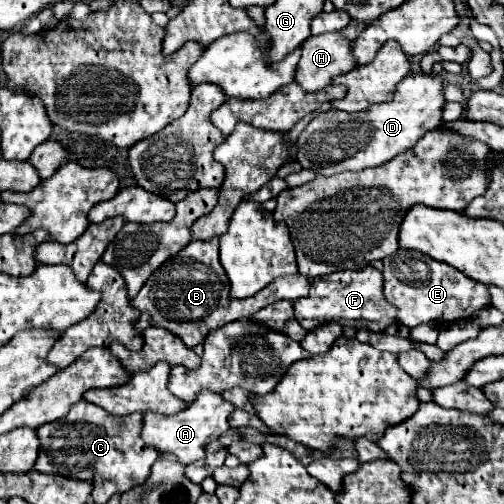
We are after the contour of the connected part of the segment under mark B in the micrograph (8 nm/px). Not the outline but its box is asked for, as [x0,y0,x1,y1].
[131,238,309,348]

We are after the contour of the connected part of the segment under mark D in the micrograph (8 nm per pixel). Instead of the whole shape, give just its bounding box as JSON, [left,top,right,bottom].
[295,74,445,176]

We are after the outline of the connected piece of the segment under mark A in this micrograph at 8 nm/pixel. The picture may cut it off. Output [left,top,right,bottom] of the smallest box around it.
[141,392,235,464]

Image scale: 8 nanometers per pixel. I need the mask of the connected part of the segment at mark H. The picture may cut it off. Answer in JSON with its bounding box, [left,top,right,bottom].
[295,34,355,92]

